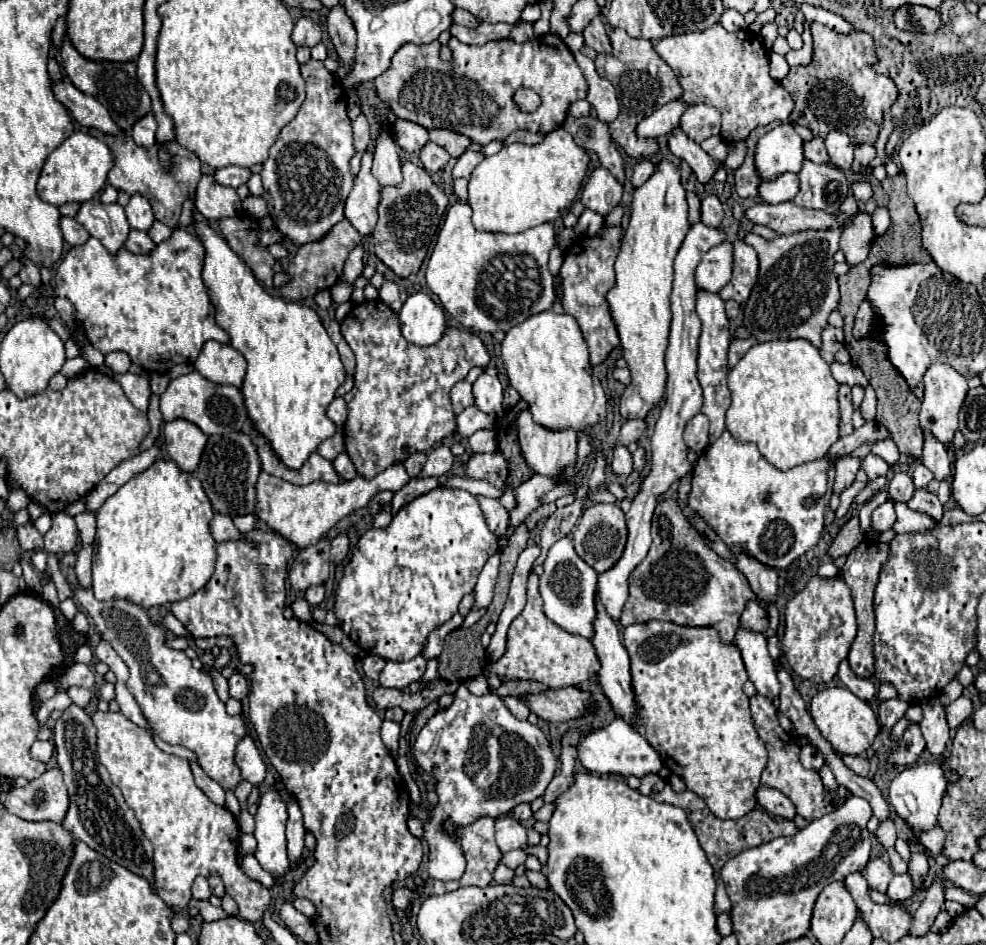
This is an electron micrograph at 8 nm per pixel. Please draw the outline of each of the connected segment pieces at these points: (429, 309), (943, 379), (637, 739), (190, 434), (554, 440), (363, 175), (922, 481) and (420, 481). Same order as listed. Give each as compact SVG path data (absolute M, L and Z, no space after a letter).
M424 292L408 296L400 310L402 336L416 346L436 344L446 330L444 310Z
M932 364L924 374L924 400L920 410L920 426L924 432L930 432L940 442L948 444L954 438L954 432L958 430L958 412L964 404L968 382L964 376L960 376L950 364Z
M620 716L614 718L614 722L602 730L596 730L576 744L578 760L588 772L594 774L620 774L620 776L646 776L650 772L658 772L662 768L662 760L658 752L648 744L644 736L640 736L632 726L628 726Z
M176 418L164 424L164 440L166 450L178 468L182 472L194 472L198 468L208 436L196 424L184 418Z
M522 410L518 416L518 440L528 466L538 474L558 478L560 472L566 466L572 466L576 460L576 432L572 432L572 428L566 428L564 432L552 432L550 428L540 428L540 424L532 420L530 410Z
M364 152L362 156L362 168L354 180L354 188L346 198L346 218L350 224L362 234L372 234L376 226L376 208L380 204L380 184L376 184L376 178L370 172L372 168L372 152Z
M918 464L912 478L914 478L914 486L916 486L916 488L926 488L928 482L930 482L934 476L932 476L932 472L930 472L924 464Z
M436 476L412 478L404 488L400 488L400 492L394 494L394 498L392 498L392 514L396 514L404 504L414 500L416 496L422 496L422 494L434 490L436 486L438 486L438 478Z

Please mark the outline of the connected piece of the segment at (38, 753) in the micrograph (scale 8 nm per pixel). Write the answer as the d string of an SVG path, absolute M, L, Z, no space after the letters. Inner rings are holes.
M36 740L30 748L30 756L34 760L40 760L40 762L48 762L52 758L52 754L54 754L54 744L50 740L46 740L46 742Z

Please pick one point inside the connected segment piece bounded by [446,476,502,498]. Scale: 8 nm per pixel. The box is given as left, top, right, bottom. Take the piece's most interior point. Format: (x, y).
(473, 486)

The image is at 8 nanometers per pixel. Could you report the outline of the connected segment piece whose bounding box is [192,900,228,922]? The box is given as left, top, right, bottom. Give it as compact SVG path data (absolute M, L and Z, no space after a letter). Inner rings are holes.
M192 900L194 908L200 910L200 916L204 918L204 922L214 922L214 920L220 920L220 918L226 918L228 914L222 910L222 908L216 908L208 902L202 902L202 900Z

